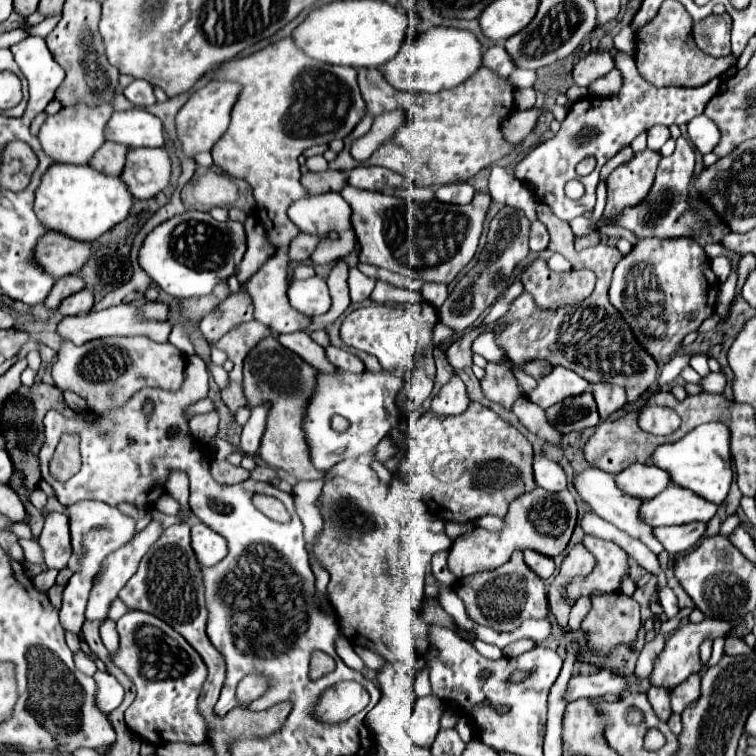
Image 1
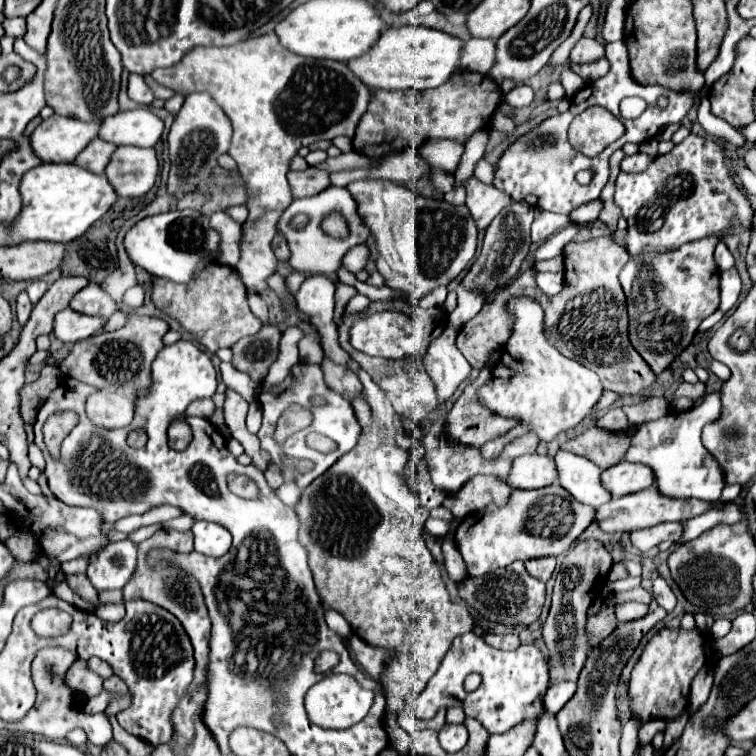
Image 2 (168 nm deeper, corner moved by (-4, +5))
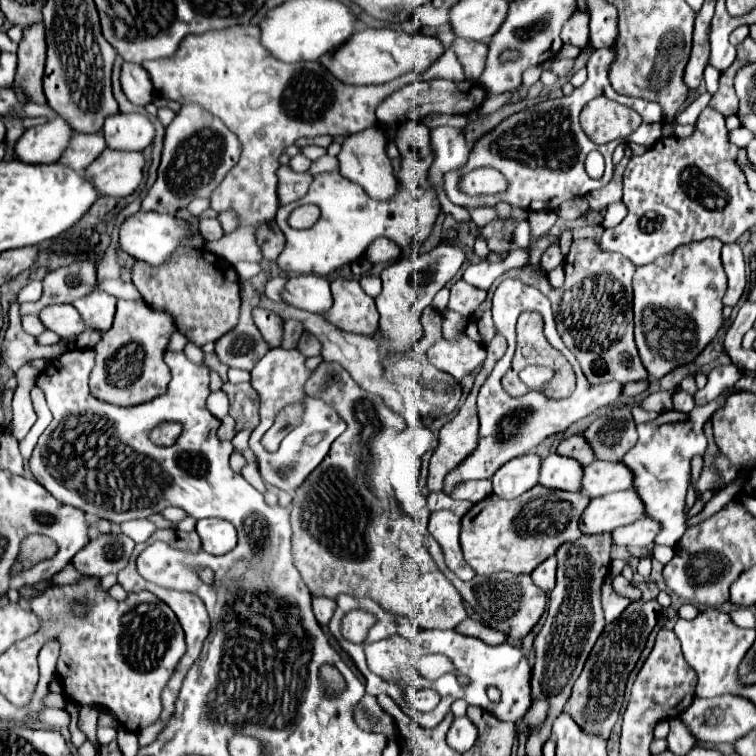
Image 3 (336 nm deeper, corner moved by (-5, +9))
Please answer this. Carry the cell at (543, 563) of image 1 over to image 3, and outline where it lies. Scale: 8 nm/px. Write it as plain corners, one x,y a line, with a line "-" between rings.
555,556
547,558
545,562
541,562
541,564
531,572
533,582
535,582
541,590
551,592
553,586
555,586
555,568
557,568
557,558
555,558

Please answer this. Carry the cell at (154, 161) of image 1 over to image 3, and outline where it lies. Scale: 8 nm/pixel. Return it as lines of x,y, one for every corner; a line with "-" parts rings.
103,150
101,158
85,170
85,176
101,190
103,196
129,196
143,180
145,156
143,152

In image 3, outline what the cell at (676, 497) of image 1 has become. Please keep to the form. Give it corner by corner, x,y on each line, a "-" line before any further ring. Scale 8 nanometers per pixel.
635,490
611,492
591,500
581,516
583,534
613,532
645,516
645,504

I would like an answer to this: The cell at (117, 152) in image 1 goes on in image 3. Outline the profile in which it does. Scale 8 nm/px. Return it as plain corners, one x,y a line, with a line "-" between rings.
101,132
75,134
63,154
63,164
67,164
69,168
73,168
77,172
83,172
105,148
107,148
107,144
105,144
105,138

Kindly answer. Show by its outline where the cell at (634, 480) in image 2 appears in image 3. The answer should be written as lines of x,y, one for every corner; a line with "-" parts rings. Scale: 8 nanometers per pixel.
597,460
589,466
585,466
585,478
583,478
583,494
585,496
599,496
607,492
617,490
629,490
633,488
633,472
623,462
603,462

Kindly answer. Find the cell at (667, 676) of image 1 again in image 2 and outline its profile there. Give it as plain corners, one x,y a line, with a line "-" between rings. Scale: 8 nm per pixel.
662,628
646,644
638,664
632,670
630,678
630,714
638,720
638,728
648,720
674,720
688,706
690,684
694,676
704,666
702,652
704,634
700,630
682,630
682,628

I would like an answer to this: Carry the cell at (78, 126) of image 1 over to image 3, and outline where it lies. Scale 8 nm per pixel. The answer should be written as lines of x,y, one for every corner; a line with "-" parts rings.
61,116
25,130
23,138
17,140
15,154
19,160
29,164
53,164
61,158
69,146
75,130

